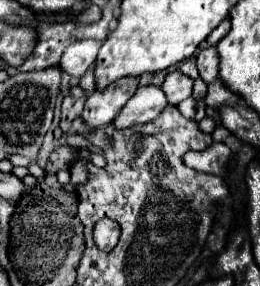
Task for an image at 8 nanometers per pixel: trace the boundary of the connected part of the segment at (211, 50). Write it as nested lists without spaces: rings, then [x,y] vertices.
[[[204,47],[196,57],[198,73],[204,83],[212,83],[218,77],[218,51],[216,47]]]

